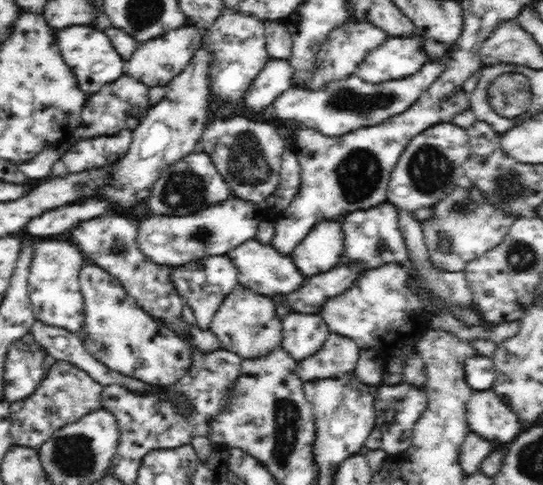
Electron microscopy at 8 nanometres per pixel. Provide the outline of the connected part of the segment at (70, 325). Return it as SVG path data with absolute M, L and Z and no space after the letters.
M32 242L32 256L28 265L29 299L34 308L36 320L46 324L57 325L68 332L78 333L84 320L84 299L81 293L80 272L86 265L84 252L76 243L56 242Z

